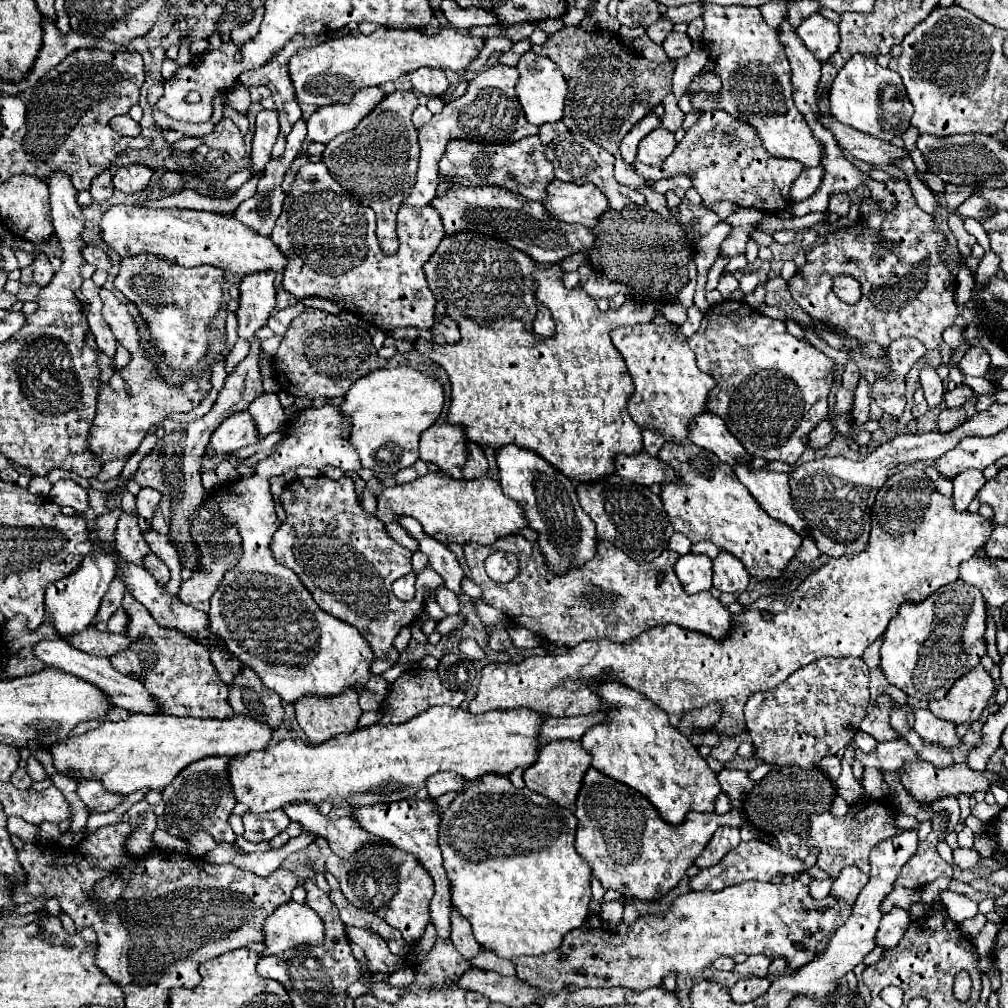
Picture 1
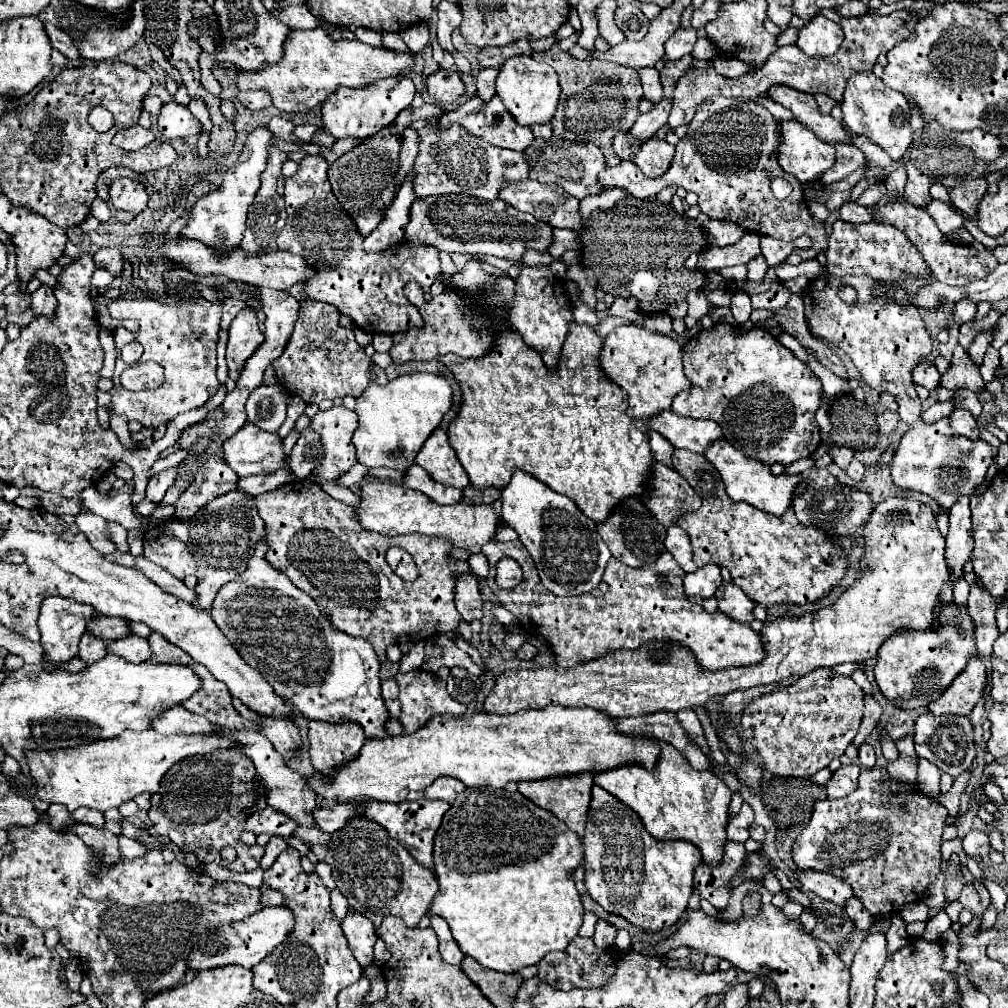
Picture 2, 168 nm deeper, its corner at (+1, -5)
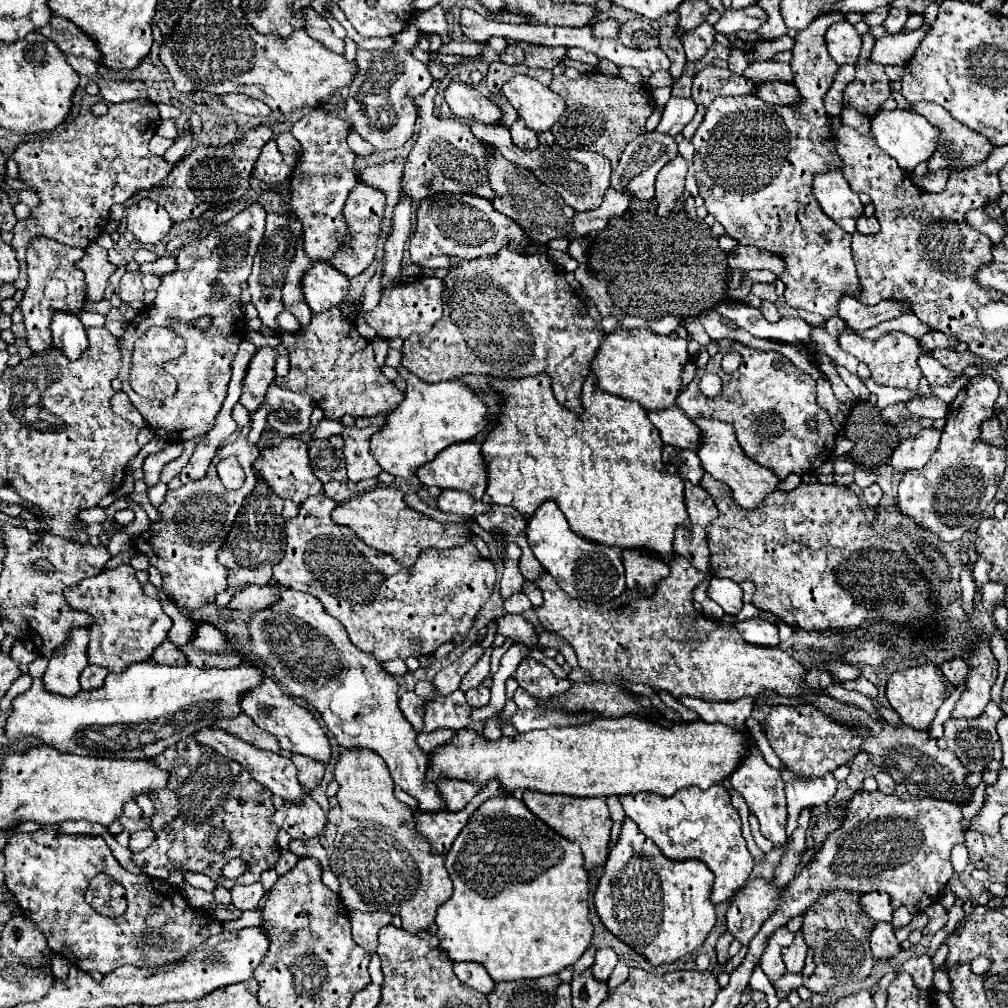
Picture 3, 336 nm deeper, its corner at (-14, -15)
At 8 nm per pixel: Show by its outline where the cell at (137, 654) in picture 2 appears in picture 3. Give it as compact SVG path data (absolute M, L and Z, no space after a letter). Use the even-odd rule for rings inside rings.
M163 641L159 647L155 647L151 661L157 665L187 665L185 655L181 655L181 651L177 649L177 645Z

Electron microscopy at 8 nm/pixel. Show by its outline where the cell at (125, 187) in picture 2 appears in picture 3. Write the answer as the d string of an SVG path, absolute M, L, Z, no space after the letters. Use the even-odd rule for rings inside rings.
M141 199L127 209L127 229L139 243L157 243L167 235L171 225L173 221L167 211L151 199Z

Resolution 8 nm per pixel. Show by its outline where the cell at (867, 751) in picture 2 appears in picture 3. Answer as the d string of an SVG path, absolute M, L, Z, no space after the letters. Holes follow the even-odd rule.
M879 771L879 773L875 775L875 779L877 779L879 789L881 789L883 793L891 793L891 791L895 789L895 781L893 781L893 777L891 777L887 771Z

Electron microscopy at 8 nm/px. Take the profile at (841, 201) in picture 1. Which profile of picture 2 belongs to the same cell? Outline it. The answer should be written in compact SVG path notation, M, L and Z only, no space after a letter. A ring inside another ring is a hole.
M850 201L840 207L840 219L850 221L850 223L868 223L872 219L872 211L870 207L860 207Z

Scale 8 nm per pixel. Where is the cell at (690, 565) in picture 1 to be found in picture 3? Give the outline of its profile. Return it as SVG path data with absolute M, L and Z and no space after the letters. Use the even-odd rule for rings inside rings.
M713 577L707 595L709 595L709 599L713 599L715 603L719 603L725 613L733 613L733 615L735 615L735 613L741 611L743 591L741 591L739 583L731 581L731 579Z

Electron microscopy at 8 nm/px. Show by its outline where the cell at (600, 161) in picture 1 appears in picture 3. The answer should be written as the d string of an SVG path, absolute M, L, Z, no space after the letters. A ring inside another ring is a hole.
M497 121L491 125L475 123L471 125L473 135L487 145L491 145L495 151L499 151L509 163L519 165L527 171L531 171L543 185L557 191L569 207L575 207L577 211L591 211L599 207L603 201L603 193L609 189L609 177L611 177L611 165L605 155L591 153L591 151L579 151L579 149L567 149L561 145L539 145L535 151L521 151L513 145L509 129L505 127L505 121Z

